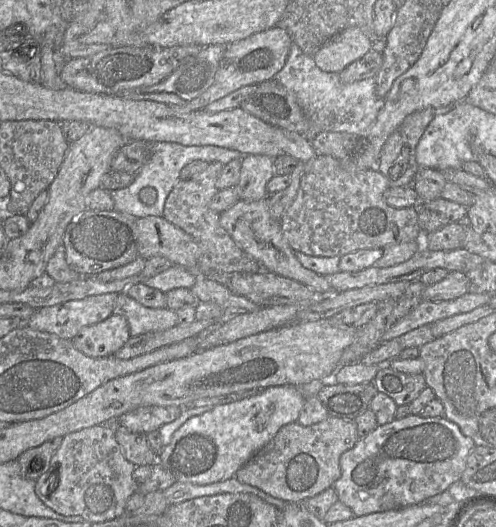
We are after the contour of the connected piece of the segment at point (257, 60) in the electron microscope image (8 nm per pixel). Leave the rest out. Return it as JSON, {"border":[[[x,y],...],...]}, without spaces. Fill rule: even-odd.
{"border":[[[276,25],[230,44],[220,61],[214,81],[210,87],[201,95],[180,107],[190,111],[201,110],[243,86],[250,84],[260,85],[274,79],[276,74],[285,65],[292,43],[291,36]]]}

